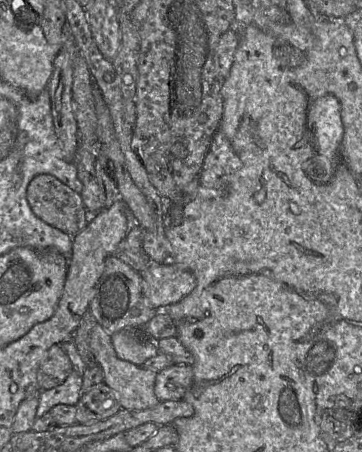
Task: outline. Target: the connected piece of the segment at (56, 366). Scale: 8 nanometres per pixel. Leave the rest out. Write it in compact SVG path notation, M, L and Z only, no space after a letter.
M53 345L37 372L40 390L49 390L61 385L72 373L73 365L61 345Z

